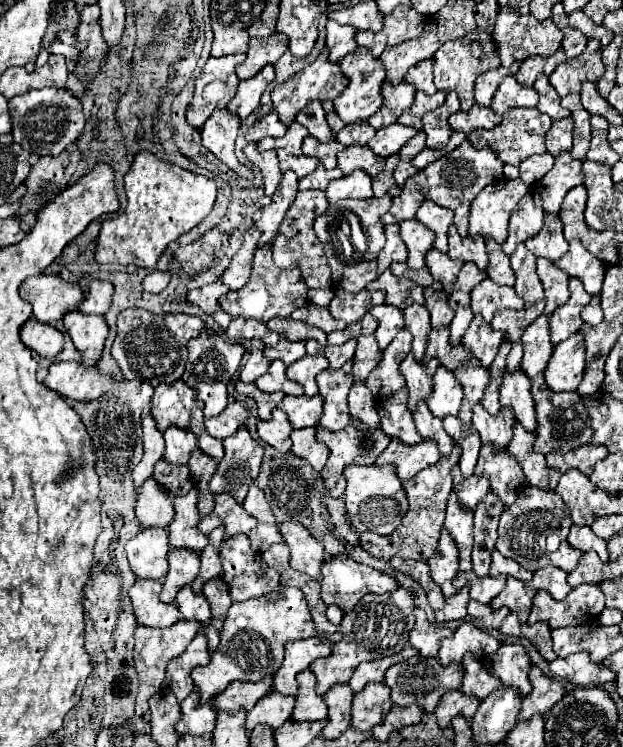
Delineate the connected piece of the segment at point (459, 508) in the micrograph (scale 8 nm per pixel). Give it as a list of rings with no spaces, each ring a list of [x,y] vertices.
[[[455,492],[449,494],[445,528],[451,532],[453,540],[457,542],[459,558],[461,558],[459,570],[469,572],[469,570],[471,570],[471,548],[473,548],[473,536],[471,536],[473,510],[463,508],[463,504],[459,504],[459,498],[455,496]]]

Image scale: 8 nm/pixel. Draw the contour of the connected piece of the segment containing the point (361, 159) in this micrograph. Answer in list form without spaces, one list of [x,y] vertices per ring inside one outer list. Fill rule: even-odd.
[[[355,144],[355,146],[347,146],[343,152],[339,152],[337,162],[339,162],[337,166],[343,170],[343,174],[351,174],[353,170],[361,168],[369,176],[377,176],[379,170],[383,170],[385,158],[375,156],[375,152],[371,152],[367,146]]]

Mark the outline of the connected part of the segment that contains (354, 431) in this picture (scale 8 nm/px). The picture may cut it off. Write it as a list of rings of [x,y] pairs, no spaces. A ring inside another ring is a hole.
[[[351,418],[347,428],[343,428],[343,432],[327,432],[327,428],[317,428],[317,438],[323,440],[329,450],[331,450],[331,456],[329,456],[329,462],[327,466],[323,468],[321,476],[325,480],[325,486],[327,490],[331,492],[333,498],[341,498],[343,492],[345,492],[345,480],[343,480],[343,468],[347,468],[349,464],[375,464],[375,458],[387,448],[387,444],[391,442],[391,438],[381,430],[381,428],[375,428],[375,432],[371,430],[361,430],[359,428],[359,420]]]

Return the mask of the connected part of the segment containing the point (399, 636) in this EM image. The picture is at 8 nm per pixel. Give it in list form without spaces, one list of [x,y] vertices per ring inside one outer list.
[[[397,588],[387,594],[367,594],[359,600],[357,608],[343,616],[339,628],[343,630],[343,640],[333,644],[333,652],[327,658],[319,658],[311,664],[317,676],[317,692],[323,696],[333,684],[349,682],[353,670],[365,660],[379,660],[401,652],[409,644],[409,632],[415,626],[413,618],[413,596],[405,588]]]

